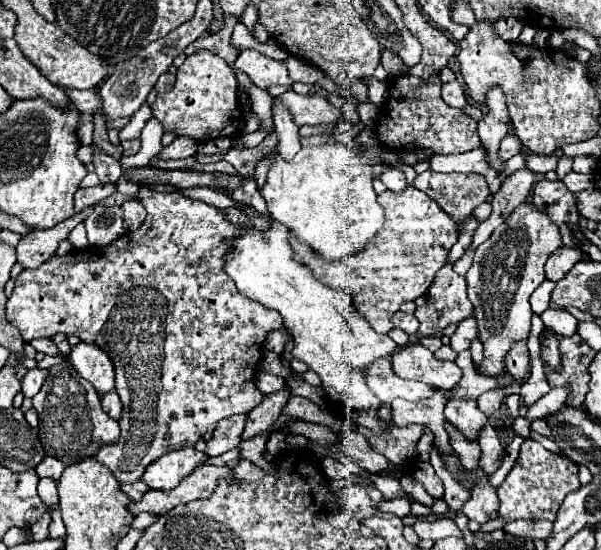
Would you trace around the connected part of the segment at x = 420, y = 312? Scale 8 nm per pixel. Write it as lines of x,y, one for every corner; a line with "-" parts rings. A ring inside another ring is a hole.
453,263
443,265
427,291
427,303
415,309
421,323
419,335
441,335
447,325
461,323
471,315
473,305
467,297
465,277
453,271

